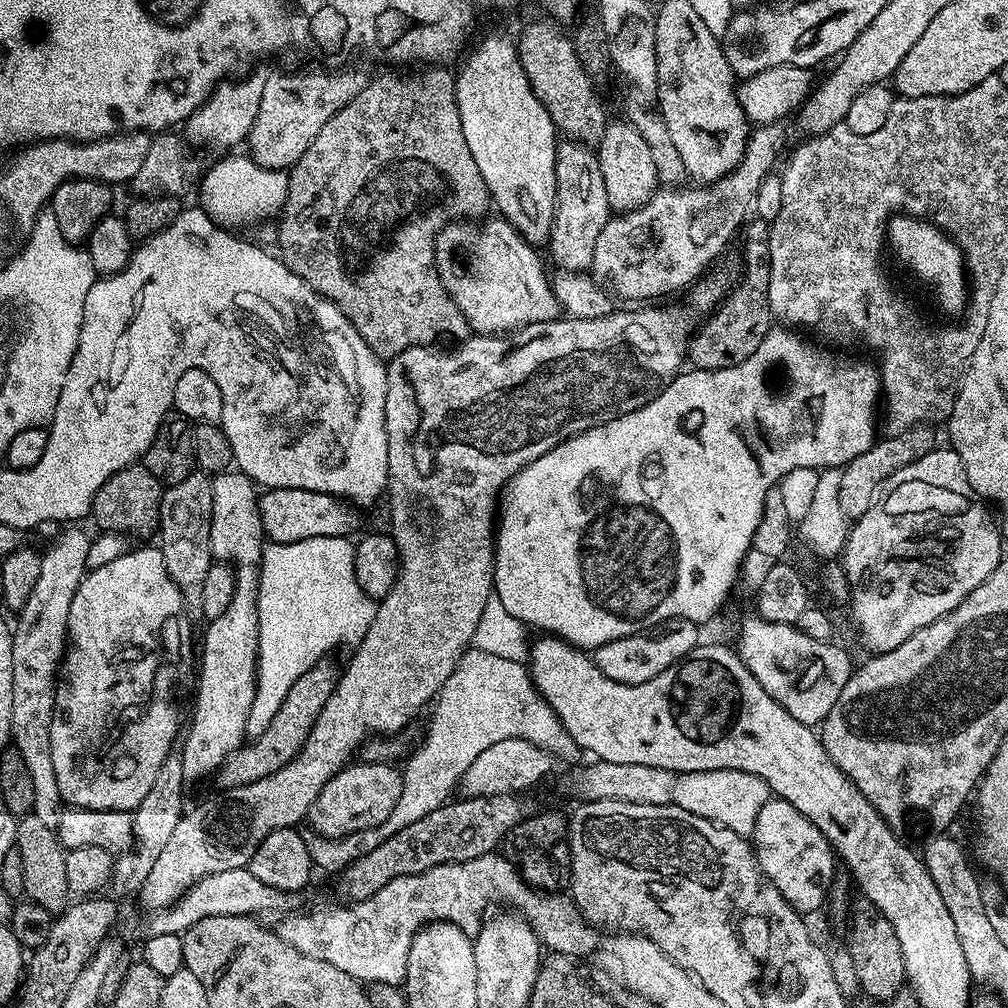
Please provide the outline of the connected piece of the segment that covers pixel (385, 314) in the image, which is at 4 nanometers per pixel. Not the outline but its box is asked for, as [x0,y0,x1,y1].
[278,64,490,358]

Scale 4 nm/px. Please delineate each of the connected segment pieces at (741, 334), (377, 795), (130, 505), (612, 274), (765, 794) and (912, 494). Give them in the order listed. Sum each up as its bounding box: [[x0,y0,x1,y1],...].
[[687,218,774,370],[306,762,404,840],[90,462,164,537],[591,122,784,302],[672,770,770,838],[842,446,1002,653]]

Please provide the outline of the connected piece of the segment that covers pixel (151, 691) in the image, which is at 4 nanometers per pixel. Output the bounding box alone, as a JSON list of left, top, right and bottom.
[50,547,184,810]

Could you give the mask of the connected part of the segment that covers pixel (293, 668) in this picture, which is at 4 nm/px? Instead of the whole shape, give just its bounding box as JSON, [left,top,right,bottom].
[246,536,377,738]

